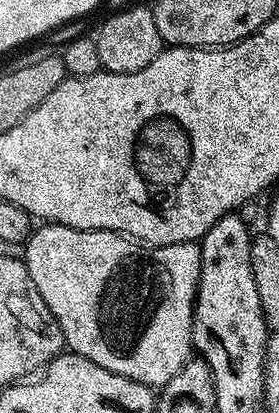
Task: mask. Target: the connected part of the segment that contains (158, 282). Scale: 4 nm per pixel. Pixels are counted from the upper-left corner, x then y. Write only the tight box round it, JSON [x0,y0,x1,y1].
[23,222,201,388]

